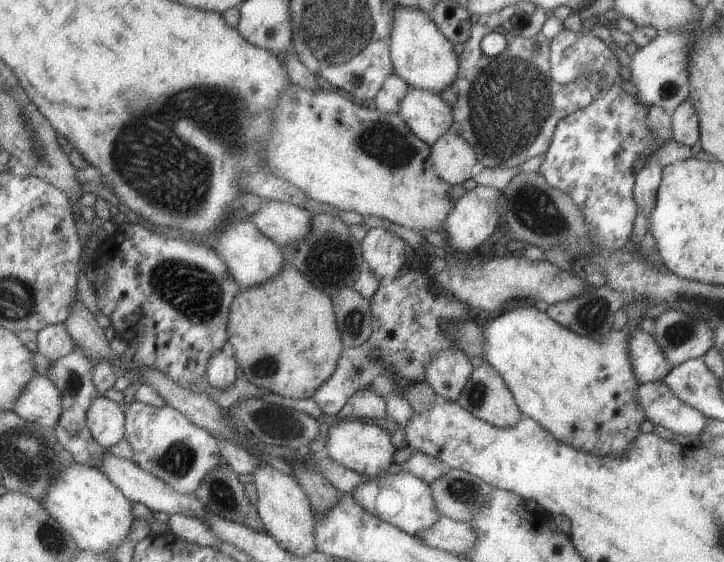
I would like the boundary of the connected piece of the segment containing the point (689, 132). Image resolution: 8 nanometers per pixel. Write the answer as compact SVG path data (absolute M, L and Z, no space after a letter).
M688 97L674 108L670 118L672 138L677 144L691 147L699 140L698 118Z

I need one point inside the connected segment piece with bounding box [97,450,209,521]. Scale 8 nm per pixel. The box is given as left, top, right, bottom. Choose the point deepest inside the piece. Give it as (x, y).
(137, 485)

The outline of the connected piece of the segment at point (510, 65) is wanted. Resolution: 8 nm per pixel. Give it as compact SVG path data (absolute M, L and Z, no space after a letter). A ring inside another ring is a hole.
M471 23L469 38L465 41L465 47L461 54L457 55L458 68L457 78L453 80L457 99L451 106L452 128L469 143L473 148L477 162L485 168L511 168L521 165L528 158L543 154L551 142L555 125L574 110L583 109L589 102L593 102L596 91L600 89L600 82L596 74L589 72L579 82L571 84L557 83L551 80L550 72L550 40L547 40L541 32L530 39L516 37L501 27L491 27ZM494 28L503 34L506 40L506 47L497 56L483 56L479 42L487 32Z

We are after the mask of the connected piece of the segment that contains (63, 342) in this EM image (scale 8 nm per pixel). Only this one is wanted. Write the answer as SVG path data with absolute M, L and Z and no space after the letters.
M63 323L49 324L36 332L36 351L49 361L57 360L73 351L73 339Z

